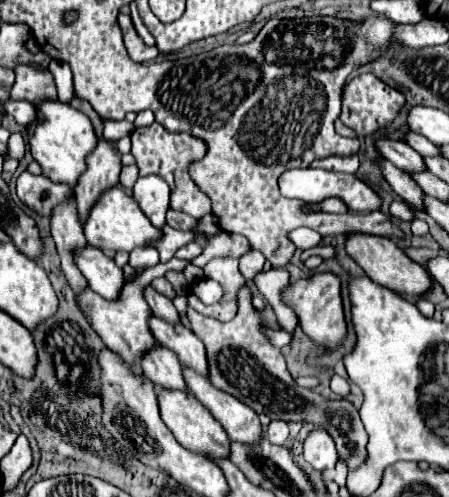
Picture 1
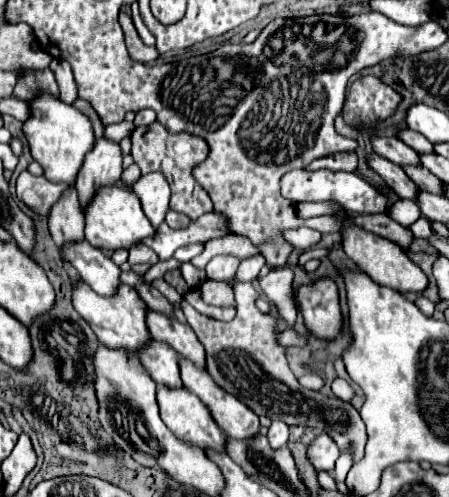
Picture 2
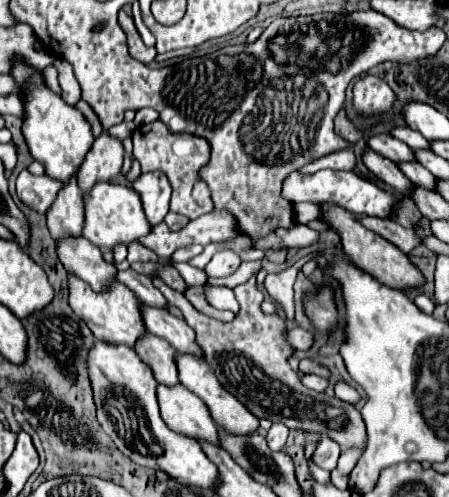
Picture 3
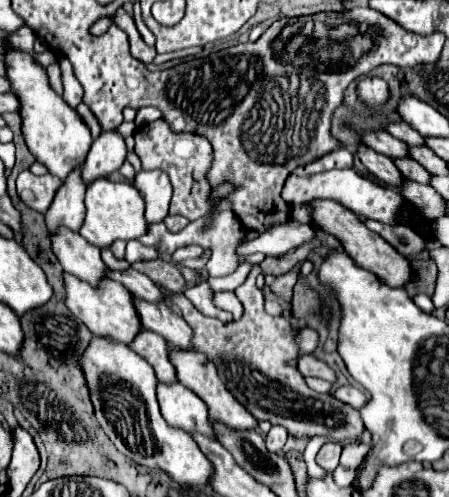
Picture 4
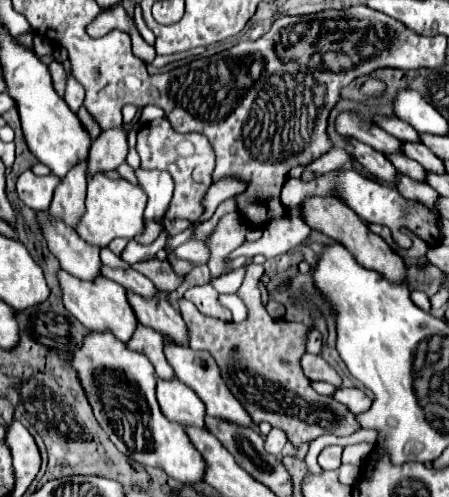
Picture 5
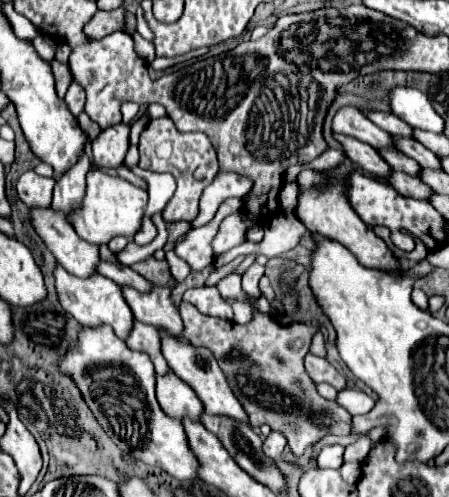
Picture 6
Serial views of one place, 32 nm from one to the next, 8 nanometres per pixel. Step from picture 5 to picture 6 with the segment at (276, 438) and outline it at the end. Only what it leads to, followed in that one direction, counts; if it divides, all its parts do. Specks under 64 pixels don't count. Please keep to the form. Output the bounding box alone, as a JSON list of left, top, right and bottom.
[264,432,286,460]

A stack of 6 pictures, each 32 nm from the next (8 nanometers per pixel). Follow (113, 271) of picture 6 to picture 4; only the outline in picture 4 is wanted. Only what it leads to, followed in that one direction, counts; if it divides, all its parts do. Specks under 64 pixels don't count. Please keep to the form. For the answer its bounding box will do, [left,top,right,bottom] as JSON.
[108,268,164,304]

